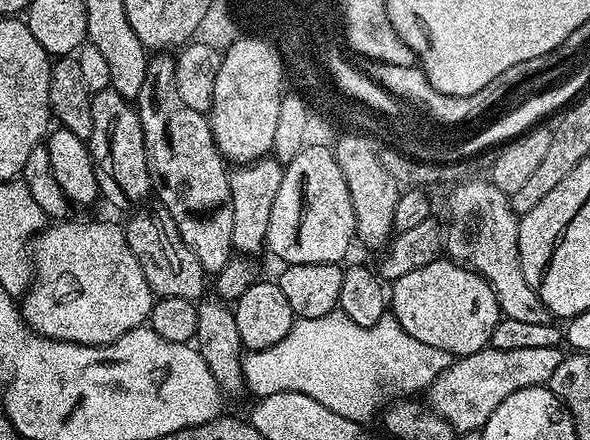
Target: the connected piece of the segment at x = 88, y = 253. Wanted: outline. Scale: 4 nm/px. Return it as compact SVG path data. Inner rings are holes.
M55 221L43 228L33 240L33 278L21 299L23 322L31 330L58 343L80 343L100 347L117 341L125 333L150 320L153 296L129 249L127 232L115 223L71 223Z

